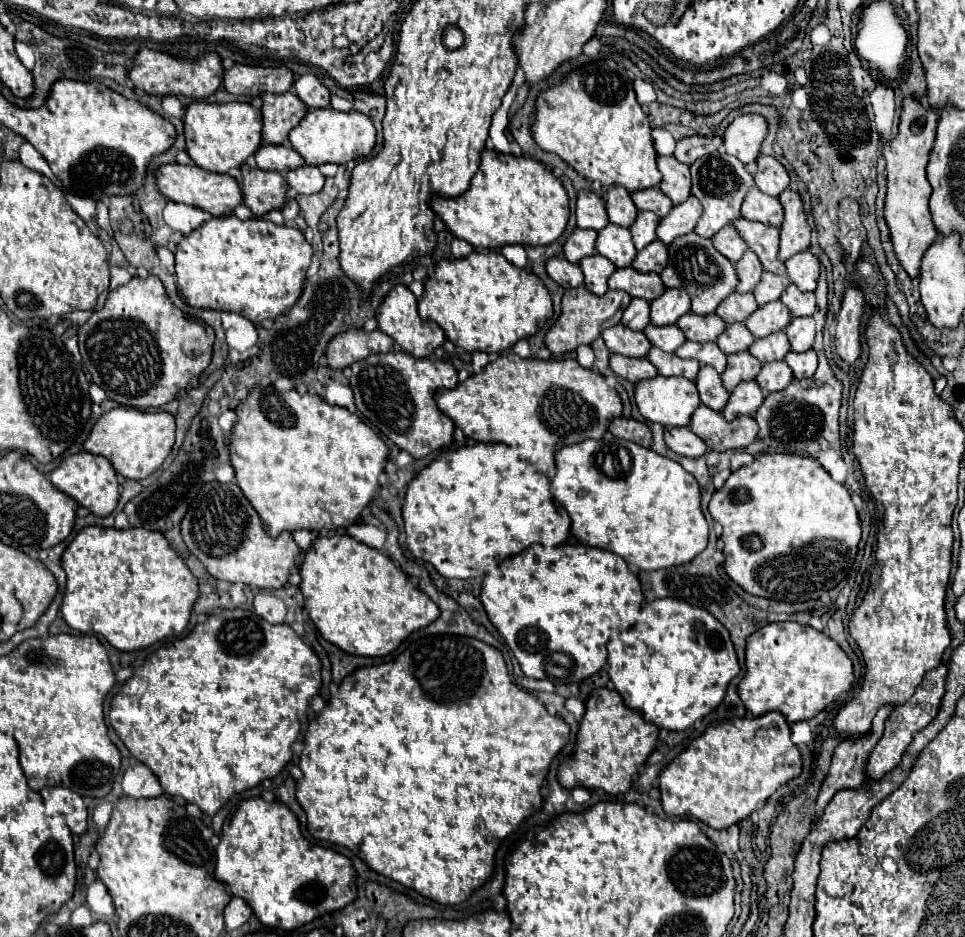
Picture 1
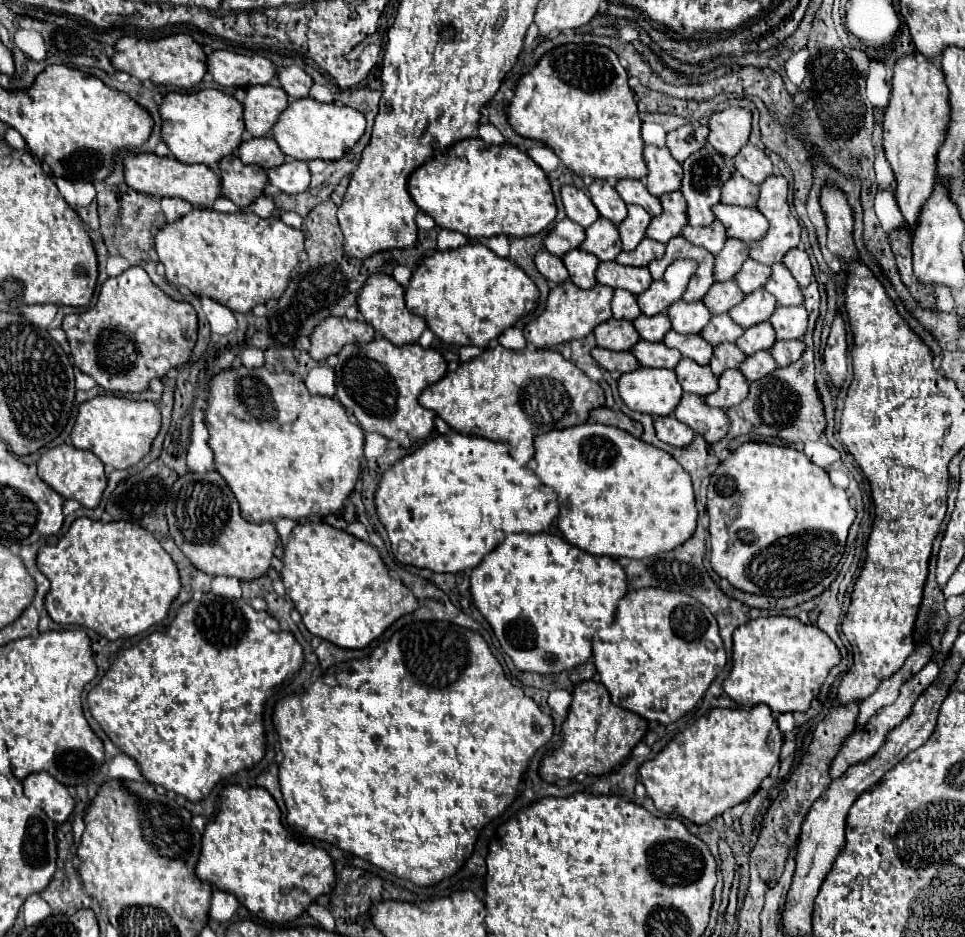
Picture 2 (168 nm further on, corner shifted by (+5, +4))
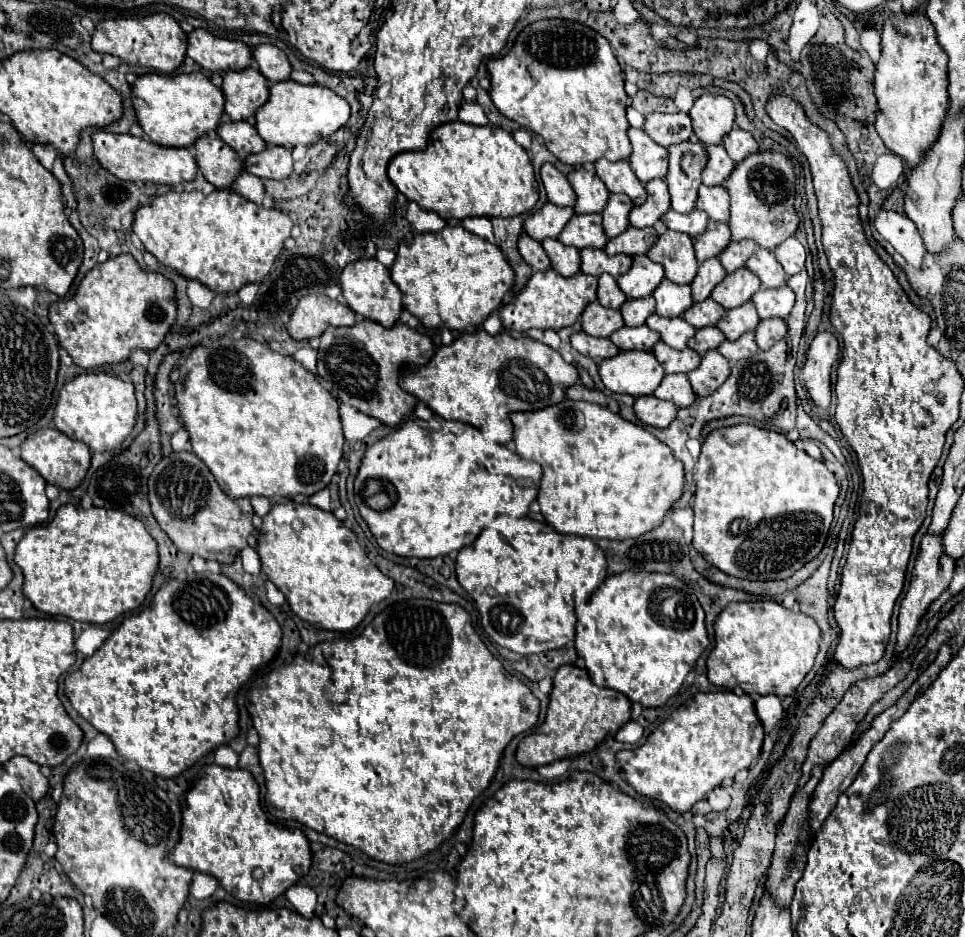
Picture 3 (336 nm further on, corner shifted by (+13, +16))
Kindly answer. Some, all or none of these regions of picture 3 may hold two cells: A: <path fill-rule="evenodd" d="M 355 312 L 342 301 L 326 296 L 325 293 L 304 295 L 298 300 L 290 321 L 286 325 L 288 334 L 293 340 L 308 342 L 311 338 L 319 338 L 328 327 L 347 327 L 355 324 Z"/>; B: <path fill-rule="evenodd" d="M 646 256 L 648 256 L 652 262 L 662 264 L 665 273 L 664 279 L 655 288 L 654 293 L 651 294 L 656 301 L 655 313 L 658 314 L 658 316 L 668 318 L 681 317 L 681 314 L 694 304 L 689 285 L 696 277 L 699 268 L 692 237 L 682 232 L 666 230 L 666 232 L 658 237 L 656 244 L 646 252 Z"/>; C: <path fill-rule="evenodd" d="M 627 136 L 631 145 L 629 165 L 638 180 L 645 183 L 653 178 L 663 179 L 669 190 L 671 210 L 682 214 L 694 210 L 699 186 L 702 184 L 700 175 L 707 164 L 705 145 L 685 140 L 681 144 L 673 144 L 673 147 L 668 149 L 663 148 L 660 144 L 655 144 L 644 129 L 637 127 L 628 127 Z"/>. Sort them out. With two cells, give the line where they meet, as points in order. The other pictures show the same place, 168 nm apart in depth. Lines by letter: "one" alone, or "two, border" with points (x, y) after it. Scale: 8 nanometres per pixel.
A: one
B: two, border (665, 277), (674, 283), (688, 285)
C: two, border (667, 149), (668, 165), (664, 178)

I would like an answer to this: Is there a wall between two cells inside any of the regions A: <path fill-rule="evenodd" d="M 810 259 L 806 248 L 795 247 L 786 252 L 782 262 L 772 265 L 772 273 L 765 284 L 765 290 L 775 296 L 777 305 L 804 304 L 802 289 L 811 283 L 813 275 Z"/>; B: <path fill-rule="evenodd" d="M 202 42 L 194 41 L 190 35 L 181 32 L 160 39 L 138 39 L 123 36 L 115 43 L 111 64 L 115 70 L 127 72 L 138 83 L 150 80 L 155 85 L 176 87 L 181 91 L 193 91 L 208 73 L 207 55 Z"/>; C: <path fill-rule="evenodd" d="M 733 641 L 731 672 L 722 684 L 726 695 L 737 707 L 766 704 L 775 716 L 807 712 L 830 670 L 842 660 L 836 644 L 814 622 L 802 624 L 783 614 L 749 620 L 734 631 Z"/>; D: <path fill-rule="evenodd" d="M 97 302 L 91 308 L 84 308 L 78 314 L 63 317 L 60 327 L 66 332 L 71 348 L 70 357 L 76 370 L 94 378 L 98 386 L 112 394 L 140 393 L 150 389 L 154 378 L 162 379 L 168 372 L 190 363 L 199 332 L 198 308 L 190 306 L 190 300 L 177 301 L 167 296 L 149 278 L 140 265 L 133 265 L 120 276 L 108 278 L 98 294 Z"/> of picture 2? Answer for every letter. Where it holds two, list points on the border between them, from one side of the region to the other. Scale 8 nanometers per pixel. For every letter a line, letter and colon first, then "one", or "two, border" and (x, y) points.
A: two, border (782, 261), (791, 275), (801, 289)
B: one
C: one
D: one

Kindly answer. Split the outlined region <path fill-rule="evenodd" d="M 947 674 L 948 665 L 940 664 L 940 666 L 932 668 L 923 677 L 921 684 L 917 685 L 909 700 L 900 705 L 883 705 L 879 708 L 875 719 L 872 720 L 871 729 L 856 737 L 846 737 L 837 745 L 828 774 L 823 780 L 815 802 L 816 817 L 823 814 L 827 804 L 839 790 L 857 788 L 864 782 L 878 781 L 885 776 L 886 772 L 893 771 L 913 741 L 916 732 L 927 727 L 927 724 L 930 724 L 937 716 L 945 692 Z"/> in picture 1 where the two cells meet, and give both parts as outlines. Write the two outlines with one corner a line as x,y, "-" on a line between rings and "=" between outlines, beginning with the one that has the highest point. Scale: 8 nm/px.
940,664
940,666
932,668
923,677
921,684
917,685
913,696
909,697
909,700
904,704
896,705
892,715
888,717
884,724
884,733
881,739
877,741
866,760
864,777
866,777
867,782
878,781
885,776
886,772
893,771
893,768
899,764
906,749
913,741
916,732
927,727
927,724
930,724
937,716
945,692
947,674
948,665
=
885,704
883,707
879,708
875,719
872,720
871,729
858,735
856,737
846,737
842,742
835,748
833,757
830,763
829,771
826,778
823,780
822,786
820,788
819,794
817,796
817,801
815,802
816,817
821,816
835,795
839,790
846,790
849,788
857,788
862,786
864,782
867,782
866,777
864,777
864,768
866,768
866,760
869,757
869,753
877,744
877,741
881,739
884,733
884,724
888,717
890,717
894,711
896,704

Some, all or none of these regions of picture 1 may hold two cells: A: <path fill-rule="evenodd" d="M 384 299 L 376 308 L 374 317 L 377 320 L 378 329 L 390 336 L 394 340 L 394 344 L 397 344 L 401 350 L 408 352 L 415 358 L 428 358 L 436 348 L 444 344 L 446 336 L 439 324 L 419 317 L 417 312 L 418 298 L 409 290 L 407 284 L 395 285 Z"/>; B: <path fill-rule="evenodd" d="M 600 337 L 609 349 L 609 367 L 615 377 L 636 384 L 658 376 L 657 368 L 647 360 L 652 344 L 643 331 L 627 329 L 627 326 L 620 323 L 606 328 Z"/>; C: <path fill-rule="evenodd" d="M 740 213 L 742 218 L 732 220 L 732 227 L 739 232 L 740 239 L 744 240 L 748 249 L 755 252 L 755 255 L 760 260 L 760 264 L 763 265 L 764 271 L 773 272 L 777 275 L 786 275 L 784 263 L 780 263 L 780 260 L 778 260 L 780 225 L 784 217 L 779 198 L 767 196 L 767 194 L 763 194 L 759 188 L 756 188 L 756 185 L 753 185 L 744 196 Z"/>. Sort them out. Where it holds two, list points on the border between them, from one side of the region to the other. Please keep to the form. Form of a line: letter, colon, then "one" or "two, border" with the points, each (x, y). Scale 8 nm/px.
A: one
B: two, border (610, 353), (620, 353), (629, 357), (645, 357)
C: two, border (742, 218), (762, 221), (779, 227)

